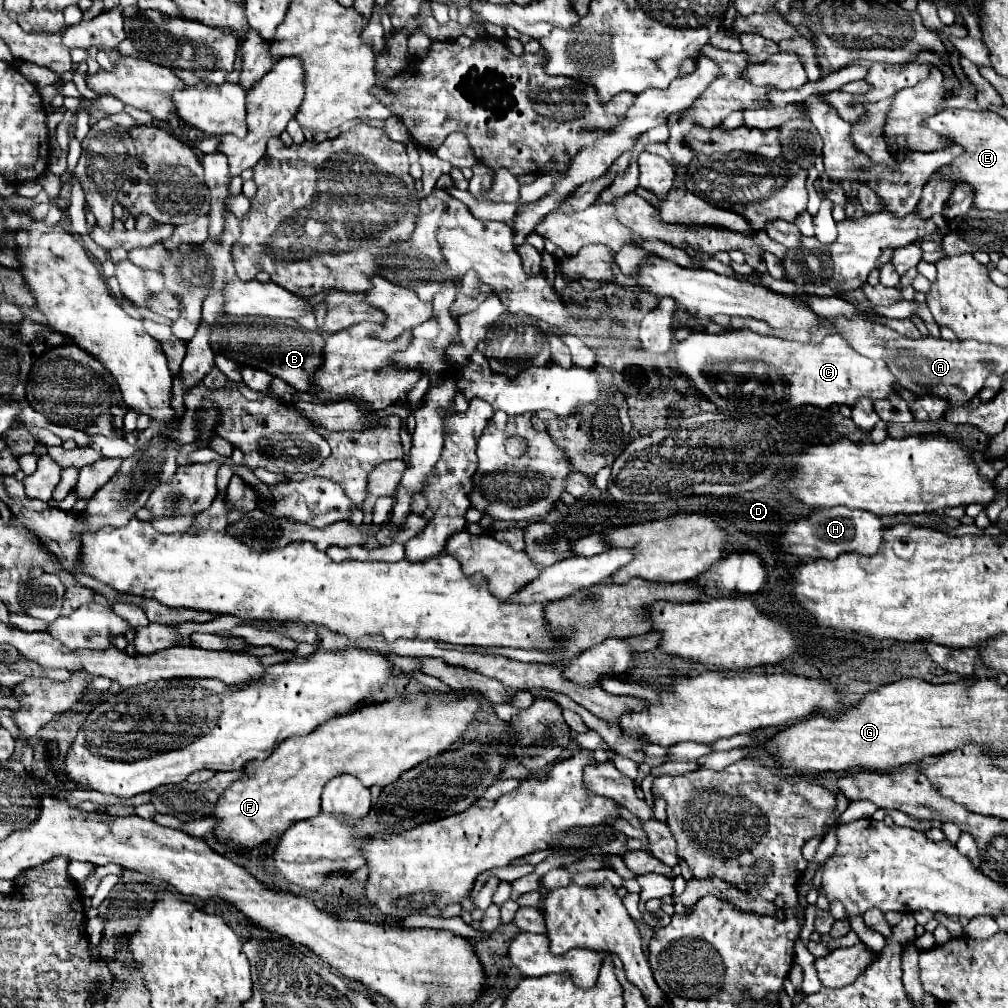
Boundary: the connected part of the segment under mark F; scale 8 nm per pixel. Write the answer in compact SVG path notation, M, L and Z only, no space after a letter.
M415 695L413 701L409 703L381 703L381 705L367 705L363 709L351 711L347 715L337 715L323 725L319 725L313 733L305 737L289 737L289 741L283 741L271 757L265 761L249 761L243 769L243 779L231 783L219 797L213 817L217 819L217 827L213 835L221 845L225 845L231 851L251 851L257 845L271 843L277 839L293 821L297 819L307 819L313 815L319 815L319 805L321 805L321 791L337 775L355 775L361 779L365 787L379 785L385 787L401 773L413 769L415 765L423 763L425 759L445 751L449 745L453 745L463 731L471 725L473 715L477 711L479 703L473 695L457 697L449 703L429 697L429 695Z

